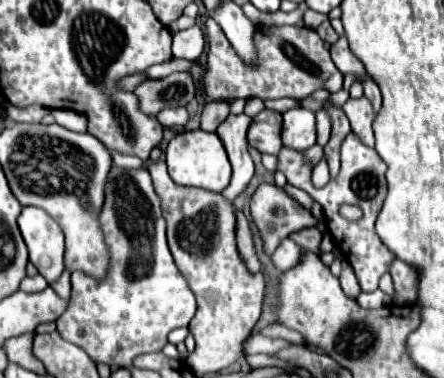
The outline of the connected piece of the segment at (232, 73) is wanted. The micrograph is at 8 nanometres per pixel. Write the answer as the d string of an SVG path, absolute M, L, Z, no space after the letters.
M207 19L207 69L203 77L205 95L211 101L231 101L231 99L279 99L293 97L297 101L305 99L317 89L329 89L331 93L343 87L343 73L337 71L335 63L329 55L329 45L317 35L317 31L307 27L291 27L281 25L273 29L257 29L255 31L255 49L257 63L245 65L229 45L225 33L213 19Z

